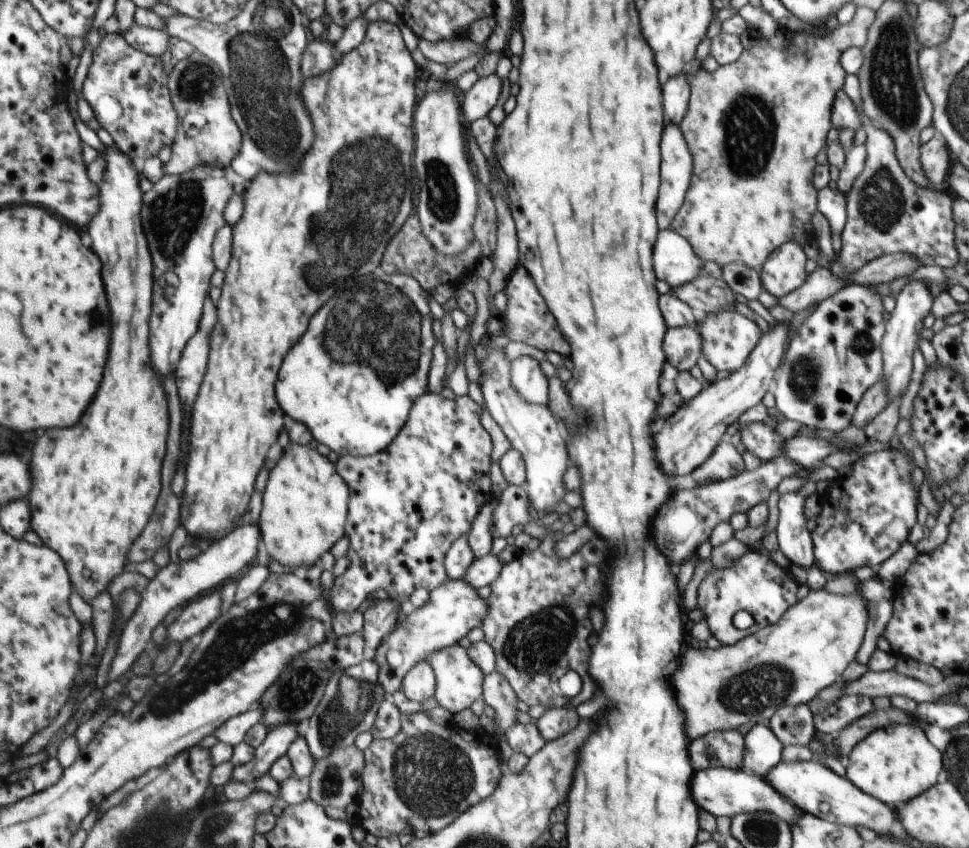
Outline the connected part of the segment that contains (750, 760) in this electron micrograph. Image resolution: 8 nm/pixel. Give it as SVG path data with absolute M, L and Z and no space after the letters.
M766 724L753 725L744 737L742 766L763 777L768 768L780 761L784 746Z

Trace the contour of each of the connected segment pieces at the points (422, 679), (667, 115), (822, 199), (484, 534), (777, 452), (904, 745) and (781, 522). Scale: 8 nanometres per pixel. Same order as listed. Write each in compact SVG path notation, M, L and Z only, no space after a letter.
M419 661L406 672L399 688L409 700L421 704L425 698L434 696L434 674L427 661Z
M678 72L674 78L663 83L663 120L669 123L679 124L682 116L685 114L688 98L690 95L690 86L684 72Z
M825 187L818 192L819 212L827 219L830 228L830 238L836 254L840 249L840 232L846 221L846 202L844 193L837 189Z
M492 497L487 501L474 519L471 530L466 534L467 542L474 558L479 558L489 554L491 544L493 524L492 512L497 506L498 500Z
M763 421L740 427L740 442L747 452L757 456L761 462L767 462L782 455L784 438L779 436L770 424Z
M895 723L865 735L850 749L847 759L844 760L846 779L892 810L901 808L903 803L933 787L937 782L937 774L943 768L943 756L927 742L919 727L919 724Z
M805 481L796 493L778 496L779 518L775 530L778 550L795 566L809 570L814 565L810 532L805 529L804 500L811 494L813 482Z

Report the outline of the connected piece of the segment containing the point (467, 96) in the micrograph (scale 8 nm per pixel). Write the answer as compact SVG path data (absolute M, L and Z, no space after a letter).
M495 74L478 78L470 90L464 92L463 118L468 122L487 117L501 92L501 79Z

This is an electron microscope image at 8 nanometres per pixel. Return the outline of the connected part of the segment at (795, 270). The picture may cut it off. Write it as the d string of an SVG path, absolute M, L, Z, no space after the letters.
M787 241L774 252L758 272L763 290L776 299L794 291L805 283L805 254L795 246L795 242Z

